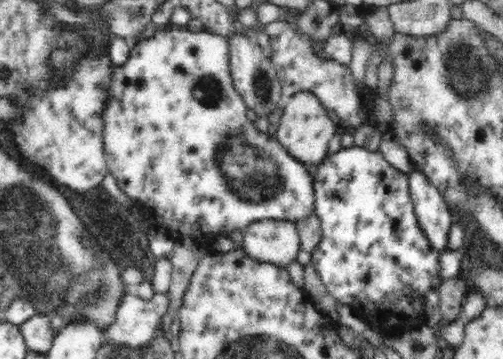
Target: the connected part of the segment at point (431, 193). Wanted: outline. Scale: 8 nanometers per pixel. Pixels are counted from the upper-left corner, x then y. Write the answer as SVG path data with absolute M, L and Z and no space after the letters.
M414 170L407 174L409 179L409 192L414 211L422 228L423 234L431 241L431 246L440 250L448 250L448 233L454 224L453 213L450 213L446 200L442 194L430 183L430 180L422 172Z

